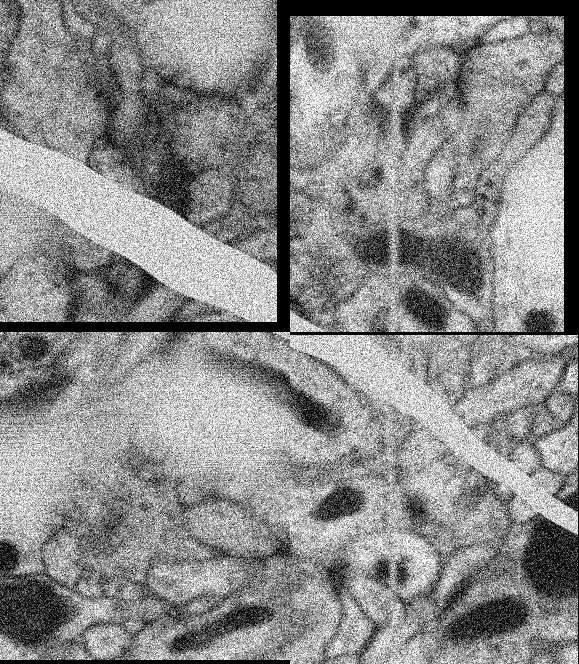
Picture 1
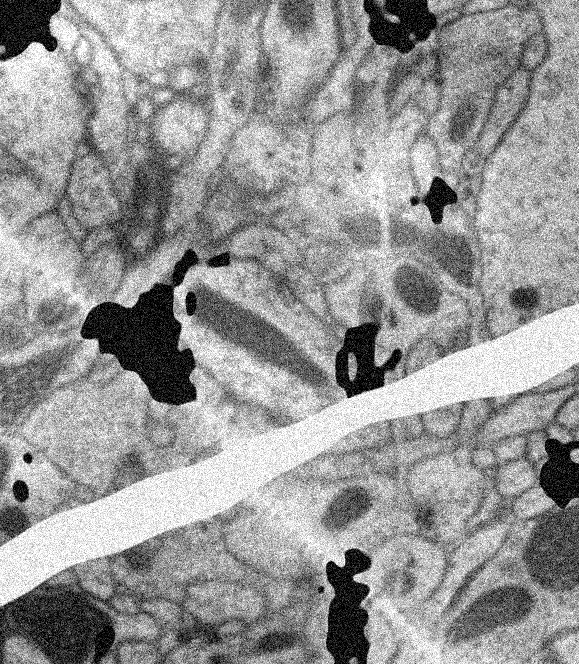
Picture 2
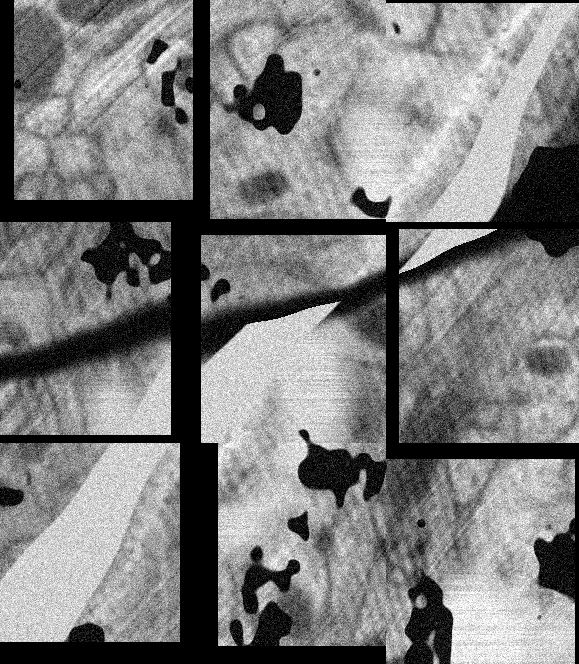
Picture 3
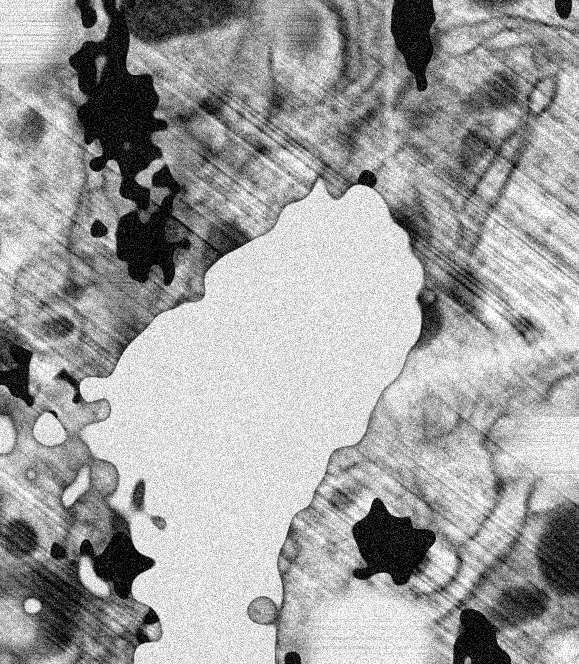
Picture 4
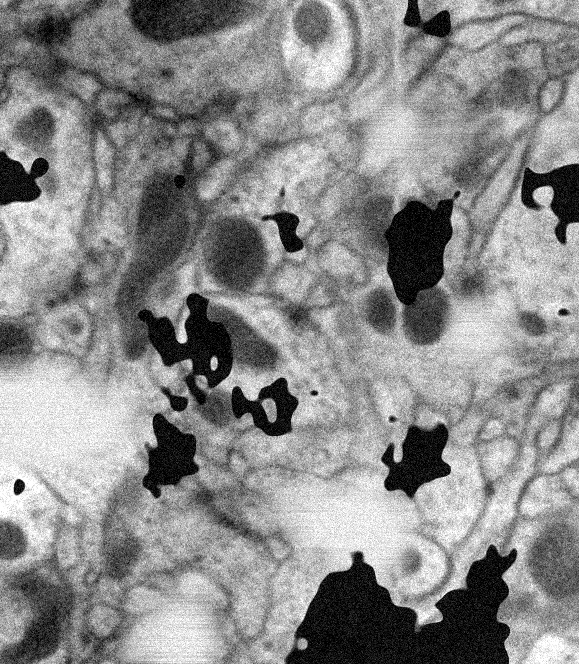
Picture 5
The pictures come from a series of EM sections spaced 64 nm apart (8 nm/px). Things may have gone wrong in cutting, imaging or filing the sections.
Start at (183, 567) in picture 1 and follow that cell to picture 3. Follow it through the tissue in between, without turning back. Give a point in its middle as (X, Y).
(407, 144)

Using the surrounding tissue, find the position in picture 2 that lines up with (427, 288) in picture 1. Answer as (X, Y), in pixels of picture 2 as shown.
(420, 270)

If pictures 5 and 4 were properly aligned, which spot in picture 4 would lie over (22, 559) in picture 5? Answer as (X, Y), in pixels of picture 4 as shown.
(32, 557)

